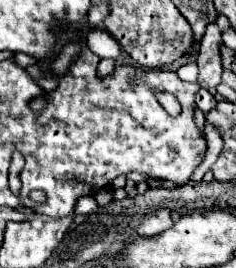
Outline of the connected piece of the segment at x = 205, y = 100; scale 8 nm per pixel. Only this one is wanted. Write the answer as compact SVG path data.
M201 89L199 93L197 93L197 97L195 97L195 101L197 101L197 107L203 111L203 115L207 115L215 105L217 105L217 101L215 101L215 97L207 91L207 89Z

